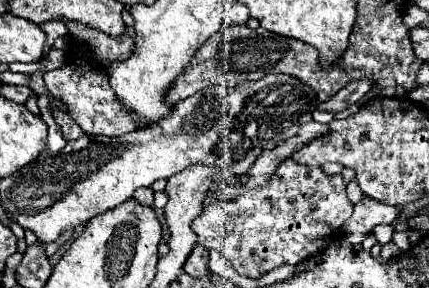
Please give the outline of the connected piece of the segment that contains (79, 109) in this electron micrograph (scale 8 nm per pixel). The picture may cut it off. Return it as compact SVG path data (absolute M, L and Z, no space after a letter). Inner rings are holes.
M66 23L66 27L70 29L70 43L80 43L80 45L70 45L66 51L66 65L62 69L56 71L48 71L44 75L44 83L50 91L50 95L54 99L58 99L64 107L66 113L88 133L88 135L106 135L106 137L118 137L124 133L130 133L132 129L136 129L136 123L132 123L132 119L128 119L128 115L124 115L124 107L120 107L120 103L116 103L116 95L112 91L112 87L108 87L108 71L106 65L110 61L124 61L130 55L132 49L132 39L126 35L124 39L108 39L108 35L104 35L102 31L92 31L88 27L80 27L78 23Z

